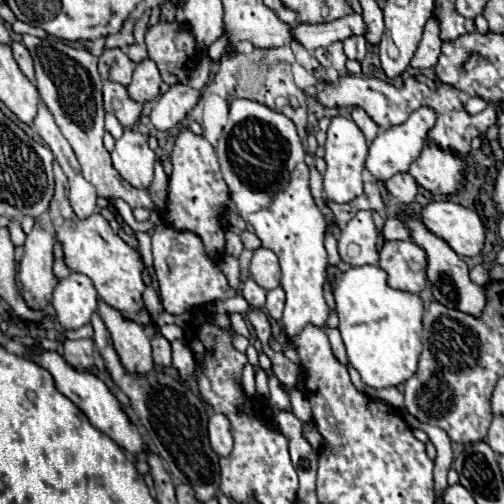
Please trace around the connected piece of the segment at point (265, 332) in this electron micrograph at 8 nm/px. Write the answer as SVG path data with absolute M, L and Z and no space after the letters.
M252 309L246 317L246 321L252 325L256 337L262 341L262 345L268 343L270 339L270 323L268 323L268 317L260 311L260 309Z

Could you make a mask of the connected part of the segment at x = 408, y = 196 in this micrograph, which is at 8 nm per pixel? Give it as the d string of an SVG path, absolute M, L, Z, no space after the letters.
M398 173L396 177L388 179L384 185L386 185L386 191L388 191L388 193L396 199L396 203L400 203L400 205L410 205L410 203L414 201L416 189L418 189L416 181L414 181L408 173Z

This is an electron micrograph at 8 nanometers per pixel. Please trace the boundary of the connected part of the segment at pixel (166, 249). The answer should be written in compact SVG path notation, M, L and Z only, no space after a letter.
M158 225L152 233L152 255L154 255L154 269L160 285L160 299L162 307L170 315L182 315L196 305L206 305L216 299L228 299L228 289L232 289L220 271L220 265L212 261L206 251L204 243L194 233L176 231L170 225Z

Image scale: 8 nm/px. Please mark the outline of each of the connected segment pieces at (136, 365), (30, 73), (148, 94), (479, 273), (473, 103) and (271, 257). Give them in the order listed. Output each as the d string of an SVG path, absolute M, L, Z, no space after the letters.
M104 301L98 305L98 313L104 319L112 339L116 353L130 375L144 375L154 369L154 359L152 359L152 347L150 347L150 333L134 323L122 317L120 311L112 309Z
M12 43L12 53L14 53L14 59L16 59L20 71L34 83L34 65L32 65L32 57L30 57L28 49L22 43Z
M144 59L136 65L132 83L128 85L128 95L138 103L146 103L160 95L160 85L162 77L158 73L156 63L152 59Z
M476 265L476 267L470 271L470 277L472 277L474 283L478 283L480 286L485 286L492 281L488 270L480 265Z
M469 97L466 99L464 103L464 107L466 111L471 115L474 115L483 111L487 106L488 106L488 103L486 103L486 101L478 97Z
M264 247L256 249L252 263L250 263L250 273L252 273L252 279L262 289L266 289L266 291L276 289L280 285L280 277L282 277L276 253L272 253L270 249L264 249Z

